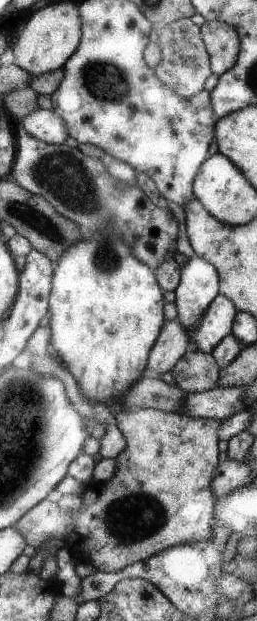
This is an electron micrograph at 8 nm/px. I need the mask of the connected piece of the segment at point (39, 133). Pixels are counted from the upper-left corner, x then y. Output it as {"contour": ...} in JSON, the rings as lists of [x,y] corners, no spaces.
{"contour":[[[37,108],[17,122],[17,132],[34,135],[50,144],[64,144],[69,139],[67,124],[55,110]]]}

